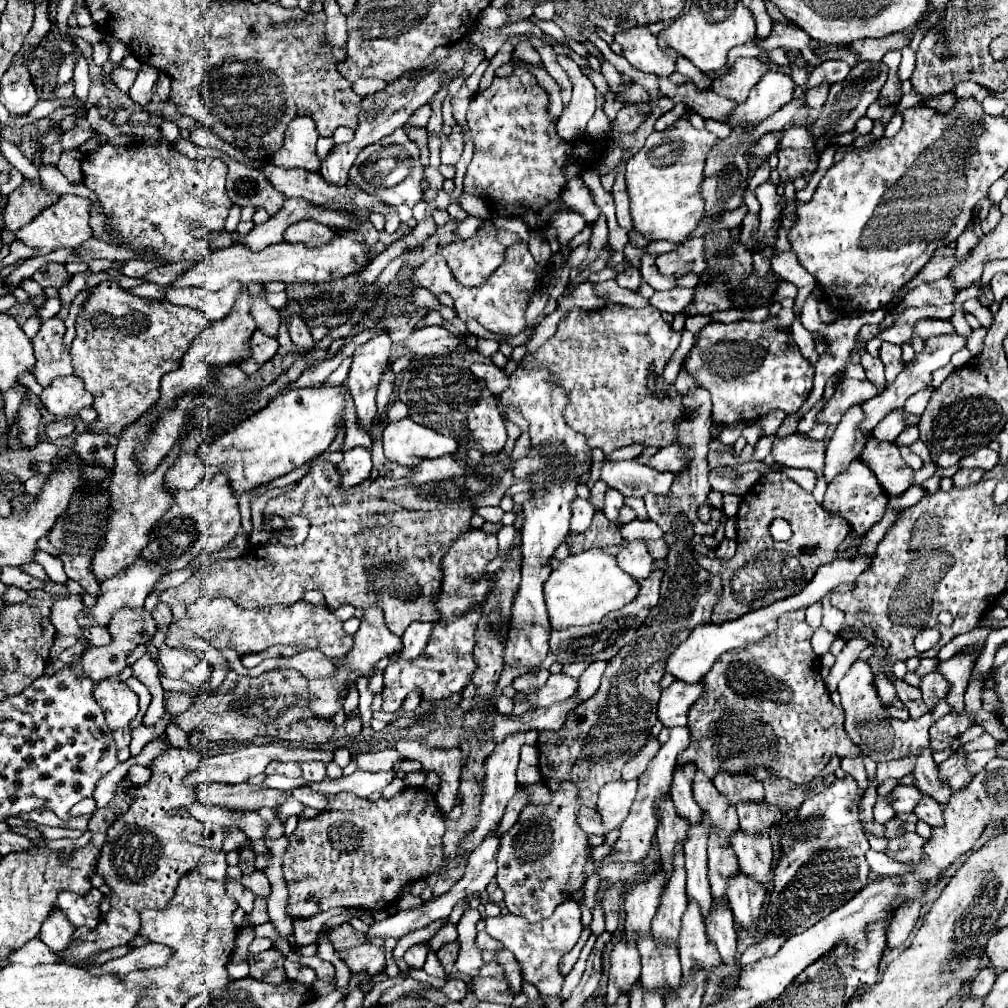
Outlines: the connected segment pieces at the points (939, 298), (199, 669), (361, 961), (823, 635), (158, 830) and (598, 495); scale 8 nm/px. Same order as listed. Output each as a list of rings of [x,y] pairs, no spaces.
[[[944,277],[932,284],[923,283],[910,290],[899,306],[887,312],[881,322],[881,331],[888,329],[907,308],[928,305],[943,306],[952,303],[956,295],[957,291],[949,277]]]
[[[202,660],[193,669],[183,675],[183,680],[192,686],[200,686],[204,682],[208,681],[211,677],[214,668],[208,664],[205,660]]]
[[[364,943],[360,947],[354,947],[350,951],[340,953],[340,959],[346,961],[352,973],[360,973],[362,969],[368,971],[368,979],[384,969],[384,949],[376,947],[372,943]]]
[[[820,627],[818,631],[814,631],[814,635],[812,635],[812,649],[814,649],[814,653],[816,655],[824,655],[828,651],[830,643],[834,641],[834,637],[836,635],[828,633],[824,627]]]
[[[170,747],[150,765],[150,781],[142,787],[132,787],[132,795],[136,797],[128,811],[120,813],[108,827],[108,839],[96,865],[96,871],[112,889],[110,905],[118,905],[118,909],[110,909],[106,919],[93,930],[87,927],[76,929],[74,941],[62,953],[66,963],[72,965],[94,955],[96,951],[128,945],[140,931],[140,911],[144,907],[164,909],[164,905],[168,905],[172,899],[172,893],[176,893],[180,877],[194,869],[208,849],[222,851],[224,839],[228,835],[226,829],[212,833],[200,821],[196,821],[196,817],[188,817],[188,813],[168,813],[180,809],[182,805],[196,803],[196,787],[186,785],[184,779],[198,769],[200,761],[202,755],[198,751]]]
[[[598,479],[598,481],[594,483],[594,487],[590,489],[590,491],[592,491],[590,503],[596,507],[596,511],[602,511],[602,507],[604,507],[604,493],[606,493],[606,489],[608,489],[608,485],[606,485],[602,479]]]

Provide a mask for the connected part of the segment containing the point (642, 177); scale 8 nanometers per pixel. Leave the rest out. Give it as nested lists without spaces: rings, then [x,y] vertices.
[[[680,117],[666,131],[654,131],[646,145],[626,165],[626,189],[634,227],[648,239],[666,239],[682,243],[704,217],[704,159],[718,143],[710,131],[694,129],[686,117]]]

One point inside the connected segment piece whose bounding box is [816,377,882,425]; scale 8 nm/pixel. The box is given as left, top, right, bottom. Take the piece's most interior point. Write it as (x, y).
(849, 391)

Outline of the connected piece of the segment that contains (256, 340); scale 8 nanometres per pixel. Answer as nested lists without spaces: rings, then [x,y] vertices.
[[[256,329],[256,333],[252,335],[252,341],[250,341],[250,357],[240,365],[240,369],[248,375],[256,373],[266,361],[270,361],[274,357],[274,353],[278,351],[280,343],[278,343],[278,337],[268,337],[264,335],[260,329]]]

